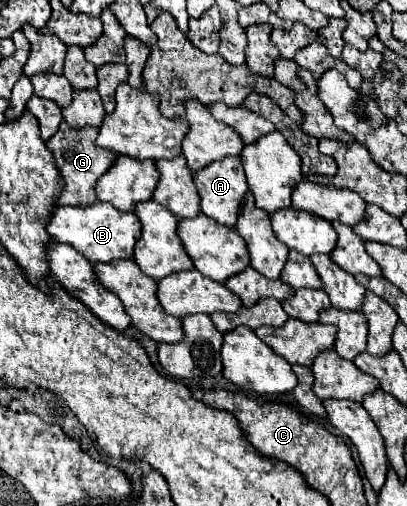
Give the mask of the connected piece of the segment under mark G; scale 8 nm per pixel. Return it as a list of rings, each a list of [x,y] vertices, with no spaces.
[[[62,121],[60,127],[58,127],[58,133],[48,139],[46,145],[52,151],[54,161],[58,165],[58,171],[60,171],[60,177],[64,181],[64,187],[62,187],[62,193],[60,193],[60,199],[58,199],[60,205],[84,205],[86,207],[88,203],[96,201],[94,185],[96,185],[98,177],[102,173],[106,173],[108,167],[116,159],[116,153],[112,153],[108,149],[102,149],[94,143],[96,133],[98,133],[96,127],[72,129],[66,121]]]

